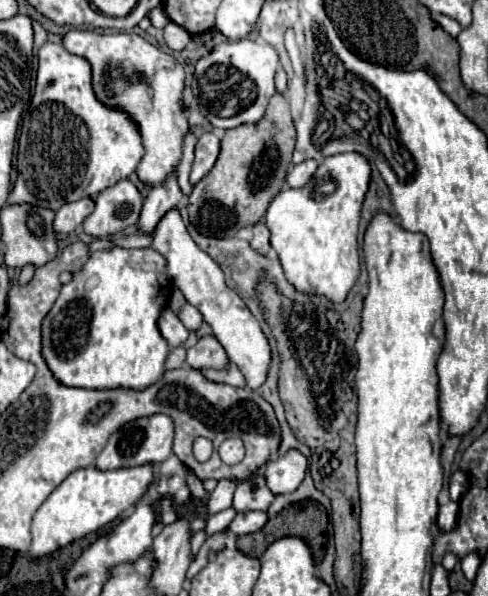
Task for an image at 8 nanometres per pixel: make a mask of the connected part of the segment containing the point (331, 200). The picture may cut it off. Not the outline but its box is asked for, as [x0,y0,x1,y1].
[265,153,371,301]

